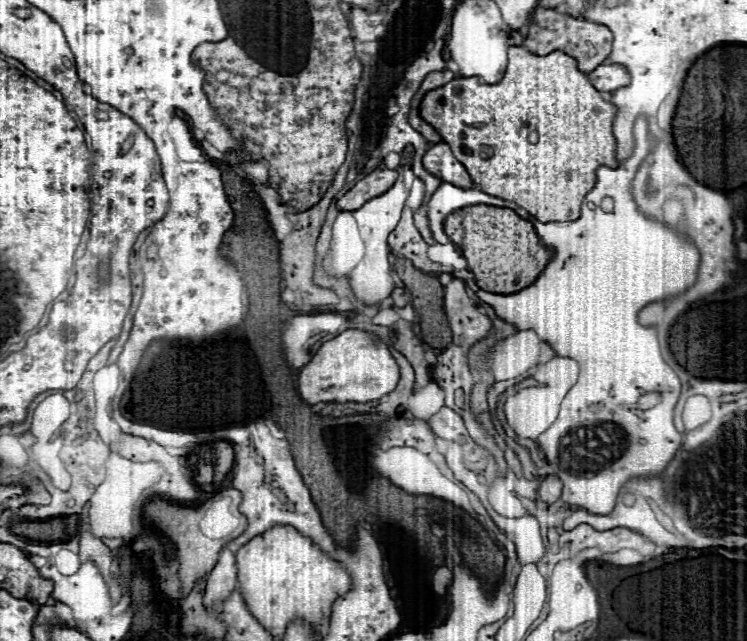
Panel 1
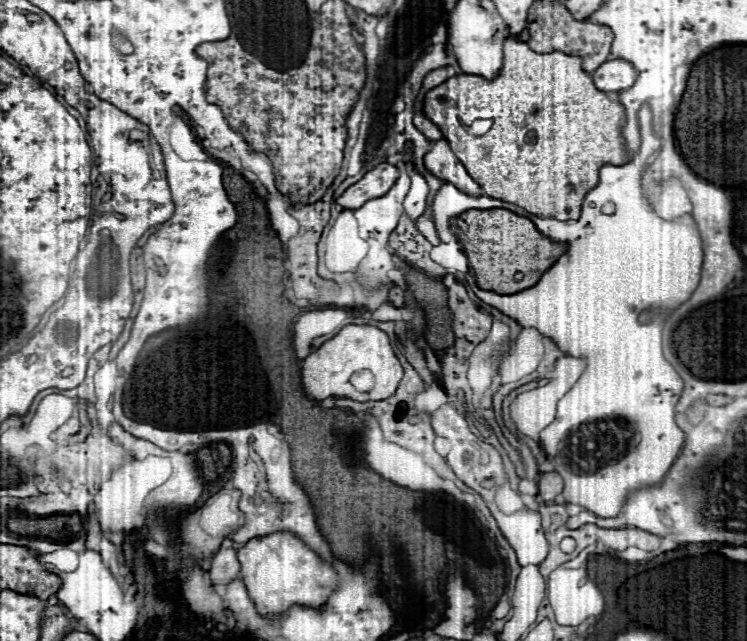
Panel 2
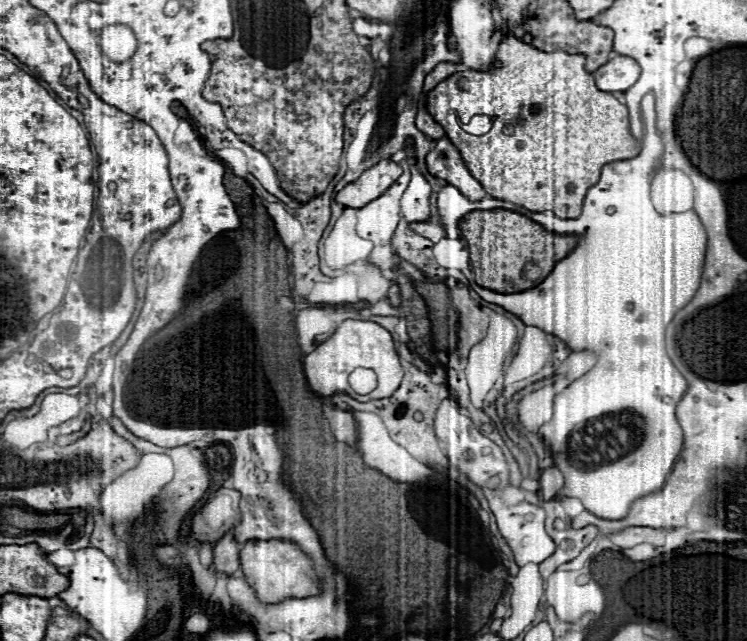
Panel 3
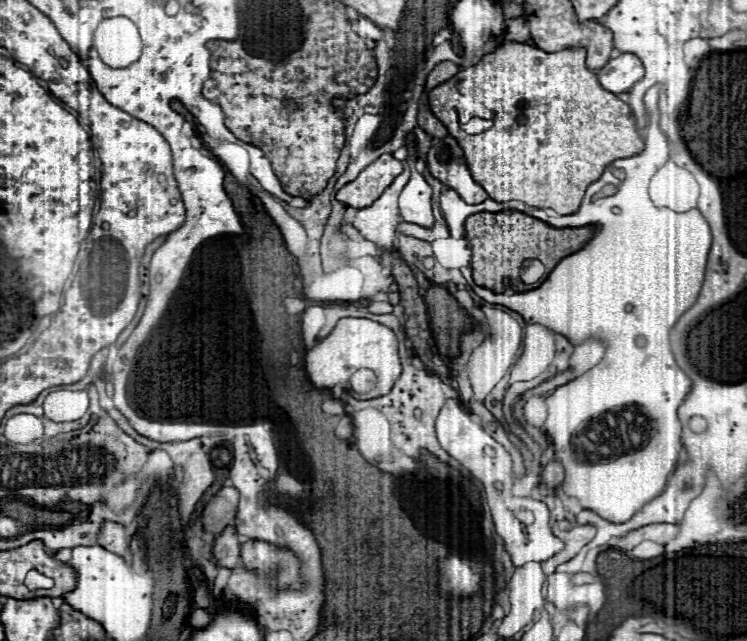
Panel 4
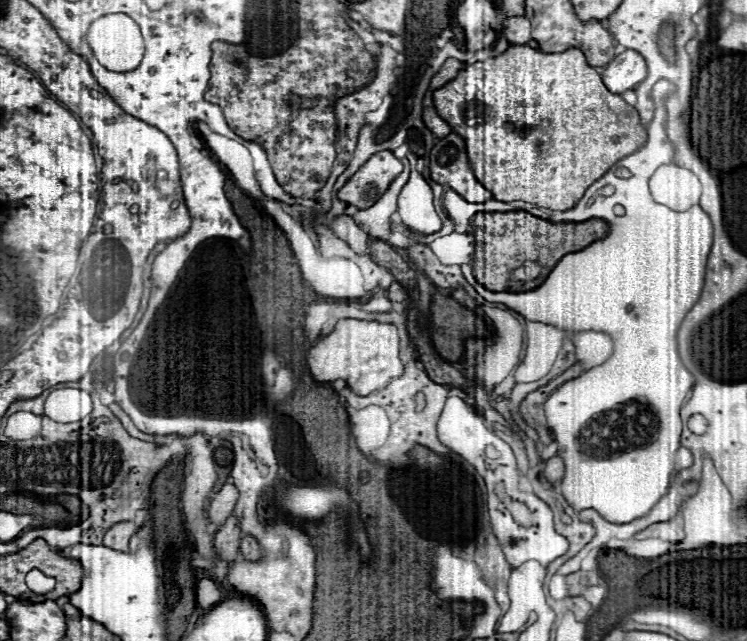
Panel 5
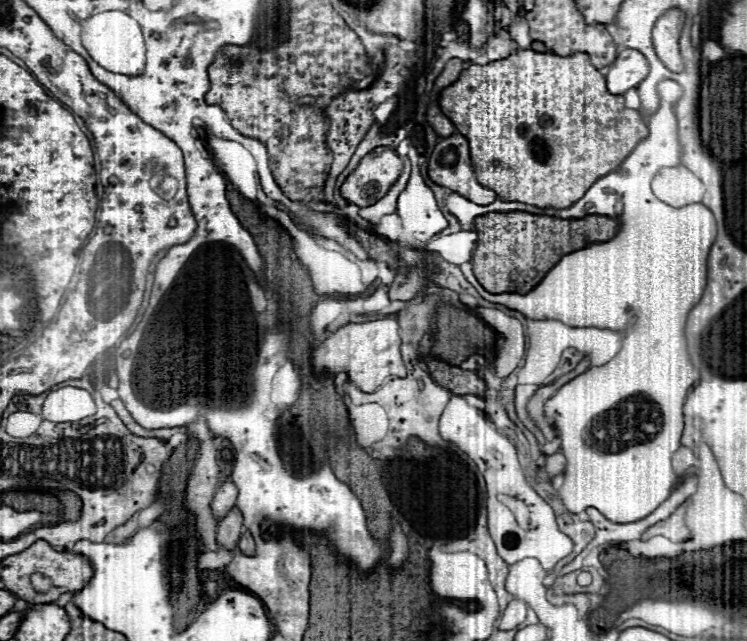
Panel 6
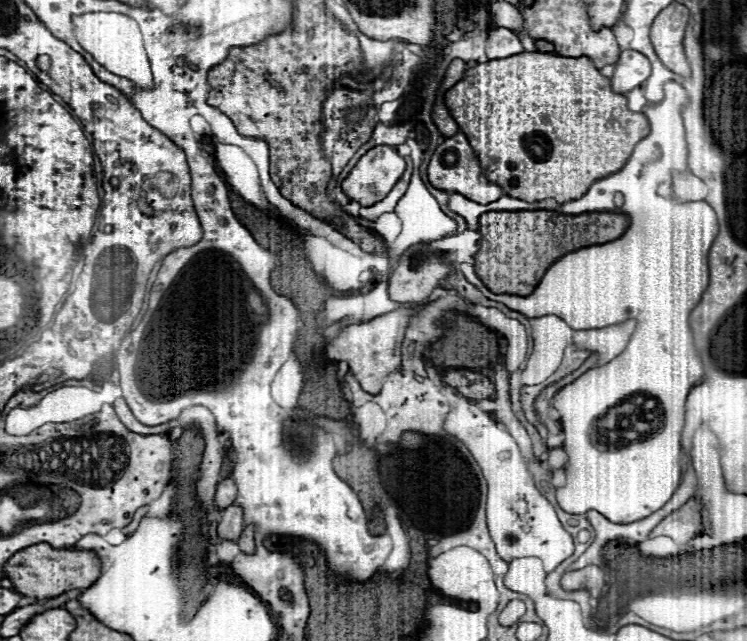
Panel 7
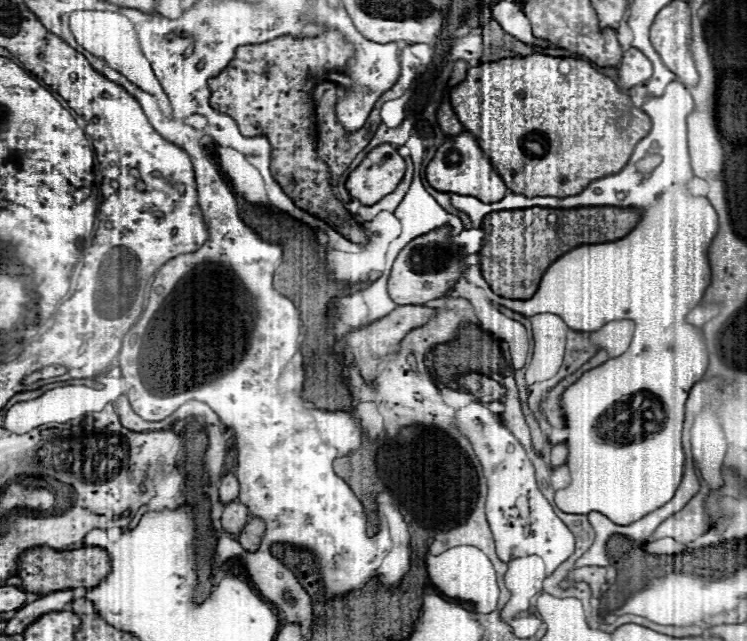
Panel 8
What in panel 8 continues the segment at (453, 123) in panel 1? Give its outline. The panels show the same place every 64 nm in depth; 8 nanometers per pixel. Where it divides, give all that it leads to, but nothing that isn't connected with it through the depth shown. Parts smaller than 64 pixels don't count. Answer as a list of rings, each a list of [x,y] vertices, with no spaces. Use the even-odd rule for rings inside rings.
[[[532,54],[468,68],[468,78],[450,92],[450,102],[464,128],[476,136],[482,152],[502,176],[506,188],[530,198],[576,196],[592,180],[620,172],[638,140],[650,132],[650,118],[646,112],[634,108],[632,98],[620,90],[612,78],[600,74],[592,64],[574,58]]]

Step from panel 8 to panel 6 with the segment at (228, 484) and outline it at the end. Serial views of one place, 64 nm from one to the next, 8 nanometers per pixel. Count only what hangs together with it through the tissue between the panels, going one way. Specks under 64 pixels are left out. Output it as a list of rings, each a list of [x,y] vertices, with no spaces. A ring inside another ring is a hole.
[[[224,482],[224,484],[218,488],[218,492],[216,492],[216,496],[214,496],[214,500],[212,500],[211,503],[211,510],[218,520],[224,518],[224,516],[228,514],[228,510],[230,510],[232,506],[235,506],[237,496],[238,490],[236,490],[236,486],[234,486],[232,482]]]

